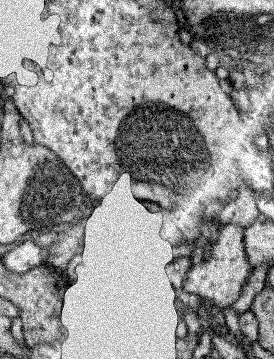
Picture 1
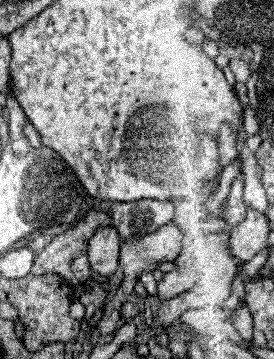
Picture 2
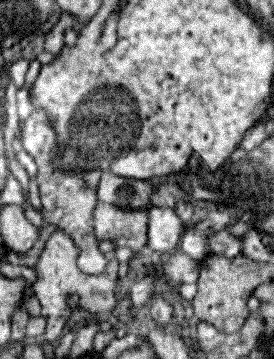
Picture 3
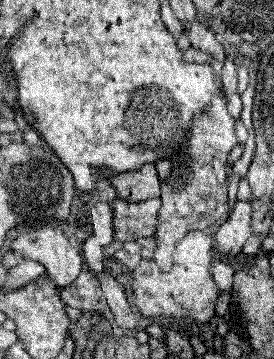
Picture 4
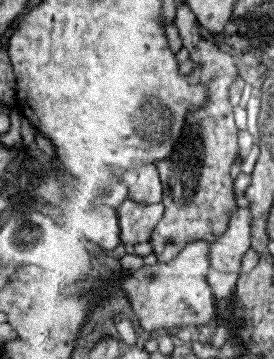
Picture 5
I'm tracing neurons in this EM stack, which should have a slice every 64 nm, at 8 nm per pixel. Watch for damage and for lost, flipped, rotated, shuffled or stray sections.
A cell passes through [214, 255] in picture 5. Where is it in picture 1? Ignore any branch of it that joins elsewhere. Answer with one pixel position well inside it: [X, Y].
[266, 242]

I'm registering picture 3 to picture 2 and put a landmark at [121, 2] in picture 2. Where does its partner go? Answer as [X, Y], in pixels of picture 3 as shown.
[164, 6]

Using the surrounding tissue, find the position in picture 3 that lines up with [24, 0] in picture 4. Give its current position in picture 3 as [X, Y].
[262, 0]

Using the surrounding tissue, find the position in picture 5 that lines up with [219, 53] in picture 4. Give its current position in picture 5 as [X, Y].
[224, 59]

